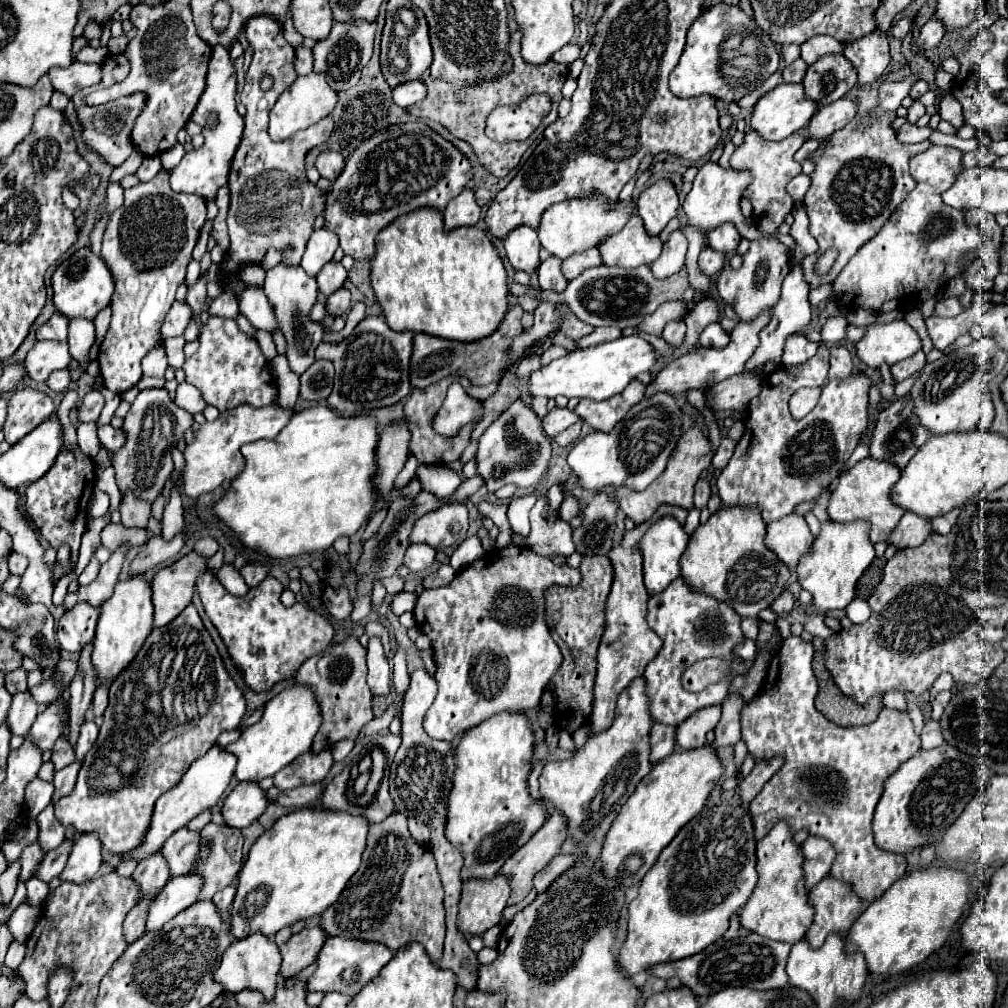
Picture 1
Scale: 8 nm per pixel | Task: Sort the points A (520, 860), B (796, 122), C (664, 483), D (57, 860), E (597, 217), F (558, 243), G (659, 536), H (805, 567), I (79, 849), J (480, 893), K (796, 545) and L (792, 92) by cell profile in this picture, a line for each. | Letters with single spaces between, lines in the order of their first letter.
A
B L
C
D
E F
G
H
I
J
K

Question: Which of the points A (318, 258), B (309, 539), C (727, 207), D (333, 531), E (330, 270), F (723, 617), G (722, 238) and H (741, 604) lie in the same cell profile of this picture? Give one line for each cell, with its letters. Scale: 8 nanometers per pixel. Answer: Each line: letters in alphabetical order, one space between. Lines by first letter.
A
B D
C
E
F
G
H

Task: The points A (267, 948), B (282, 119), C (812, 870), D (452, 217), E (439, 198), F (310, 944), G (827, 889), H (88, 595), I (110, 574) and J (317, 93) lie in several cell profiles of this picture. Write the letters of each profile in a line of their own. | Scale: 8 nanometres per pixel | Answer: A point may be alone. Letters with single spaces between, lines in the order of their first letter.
A
B J
C
D
E
F
G
H I

